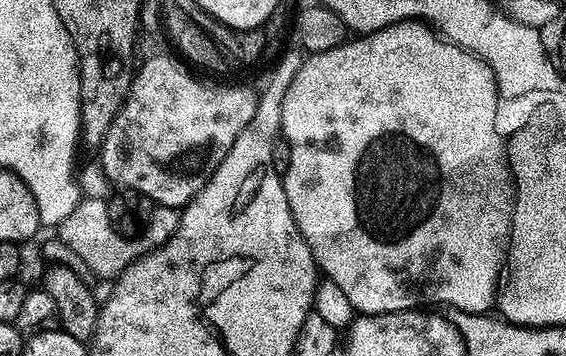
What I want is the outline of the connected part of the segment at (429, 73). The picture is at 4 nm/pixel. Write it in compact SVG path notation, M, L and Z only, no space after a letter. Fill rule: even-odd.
M403 20L397 24L389 25L387 28L377 29L376 32L367 35L356 35L354 38L356 40L348 39L343 44L337 45L335 49L310 53L304 59L301 70L297 70L297 78L293 78L293 82L289 82L289 90L285 90L285 102L281 106L281 122L283 123L281 136L284 141L287 139L287 148L291 151L287 156L287 172L285 168L282 173L285 198L289 198L289 210L293 210L293 218L297 222L305 242L311 248L318 271L326 279L333 281L337 286L341 286L341 291L349 297L349 302L355 307L356 313L359 314L375 316L379 312L406 312L418 309L420 306L426 306L431 300L451 300L452 304L459 304L459 307L462 308L484 308L487 300L491 298L491 291L495 283L495 271L497 271L498 261L501 259L501 242L505 239L503 237L503 224L507 224L507 202L501 197L500 192L505 176L501 167L503 156L500 151L499 140L491 129L493 103L491 75L489 75L487 68L472 59L472 56L464 56L463 52L456 51L456 48L441 42L440 38L432 38L423 29L416 27L412 20ZM367 96L375 96L375 104L367 104ZM381 96L385 98L383 104L379 100Z

